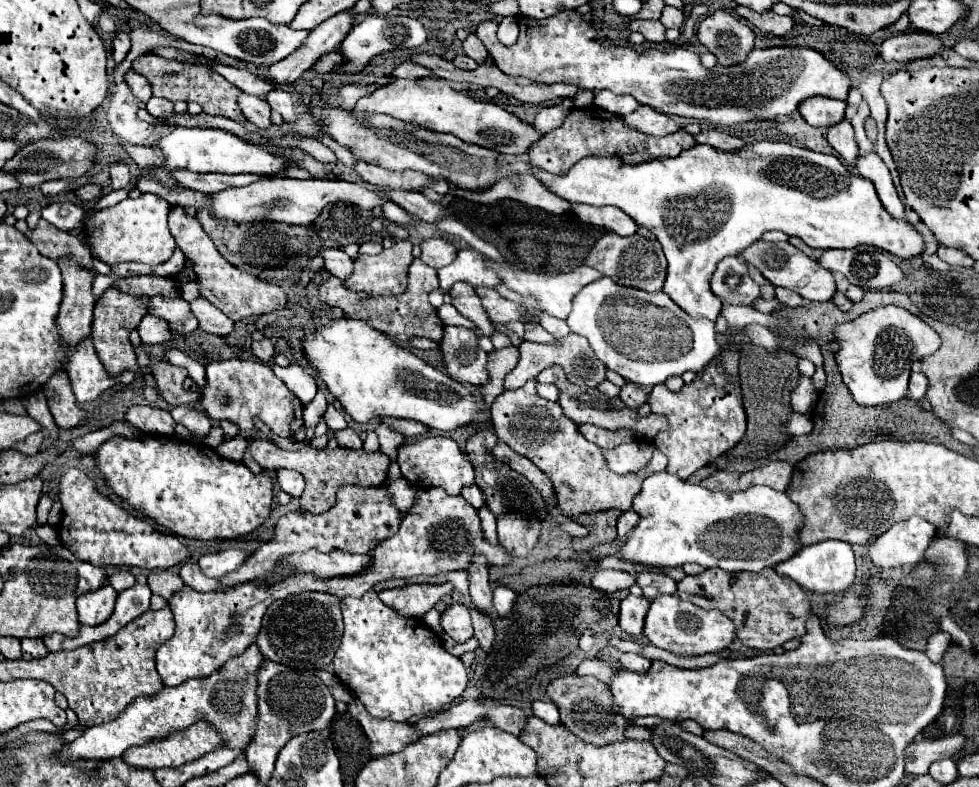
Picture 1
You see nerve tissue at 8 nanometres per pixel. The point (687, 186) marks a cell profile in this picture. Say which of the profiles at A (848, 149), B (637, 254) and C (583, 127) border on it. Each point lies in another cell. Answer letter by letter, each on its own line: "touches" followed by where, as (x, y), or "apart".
A: touches (843, 160)
B: touches (665, 259)
C: touches (574, 163)

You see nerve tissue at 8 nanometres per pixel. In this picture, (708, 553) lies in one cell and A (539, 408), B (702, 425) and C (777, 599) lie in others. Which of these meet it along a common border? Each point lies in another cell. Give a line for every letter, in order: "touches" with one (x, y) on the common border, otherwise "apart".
A: touches (638, 491)
B: touches (676, 474)
C: touches (738, 570)

